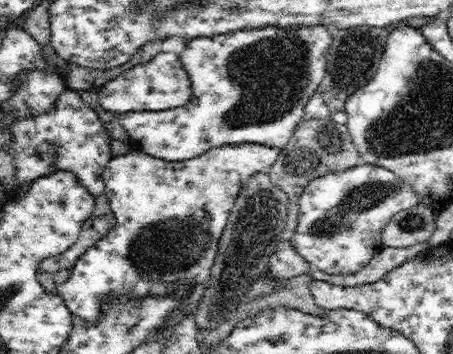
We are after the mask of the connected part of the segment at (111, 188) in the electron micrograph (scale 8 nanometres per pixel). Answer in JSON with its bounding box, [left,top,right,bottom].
[56,143,280,325]

